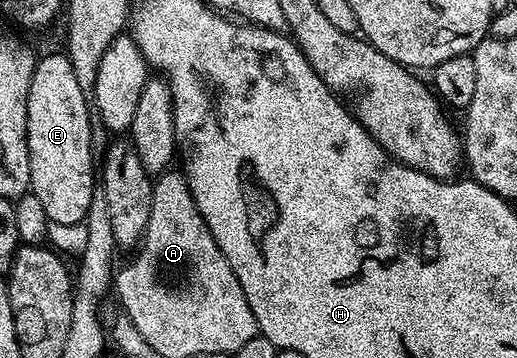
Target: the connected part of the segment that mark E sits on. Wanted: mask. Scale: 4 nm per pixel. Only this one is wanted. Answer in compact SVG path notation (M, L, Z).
M66 53L38 59L29 84L27 101L27 147L31 188L45 208L49 222L77 224L84 221L89 204L97 197L97 168L93 166L91 123L93 110L88 95L81 92L73 64Z

